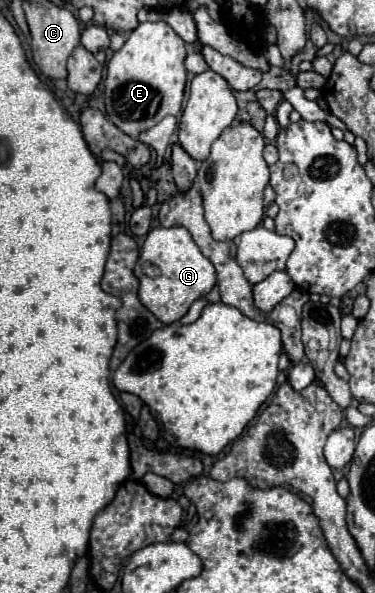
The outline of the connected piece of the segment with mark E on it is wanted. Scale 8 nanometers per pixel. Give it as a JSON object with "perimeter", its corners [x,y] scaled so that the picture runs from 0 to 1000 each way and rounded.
{"perimeter":[[[379,37],[288,105],[283,192],[341,229],[368,233],[437,196],[469,196],[496,148],[496,71],[443,37]]]}

